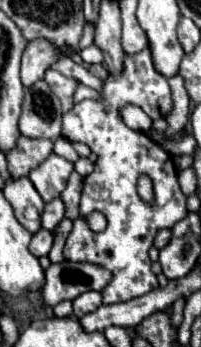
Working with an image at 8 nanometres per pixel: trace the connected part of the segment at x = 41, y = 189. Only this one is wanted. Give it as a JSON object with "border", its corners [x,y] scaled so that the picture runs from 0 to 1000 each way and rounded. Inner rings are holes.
{"border":[[[249,444],[189,484],[149,496],[139,513],[209,565],[209,576],[249,582],[308,559],[358,490],[368,490],[358,467],[289,444]]]}

